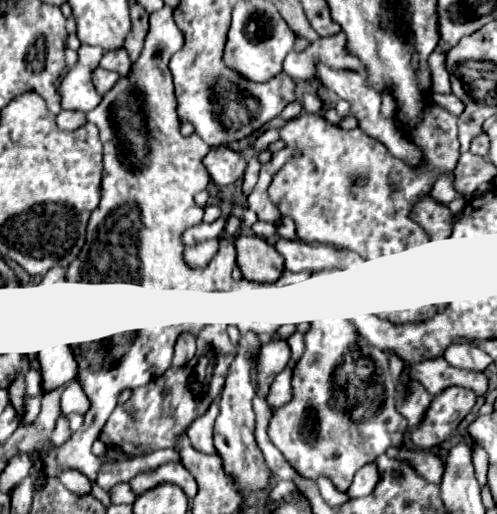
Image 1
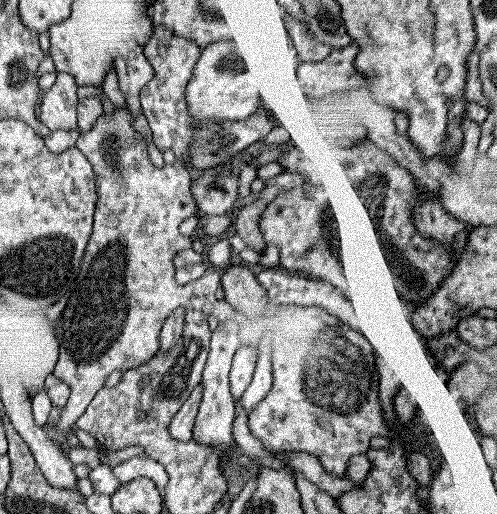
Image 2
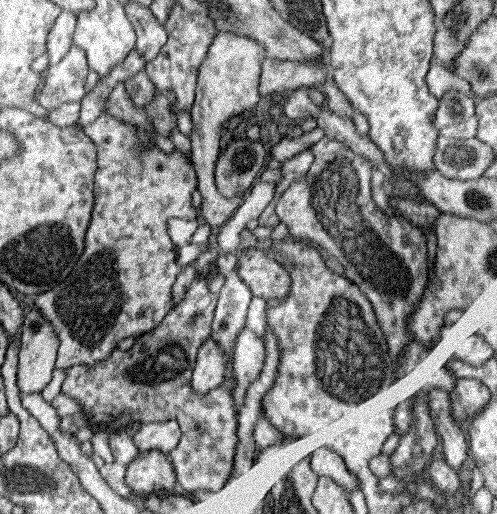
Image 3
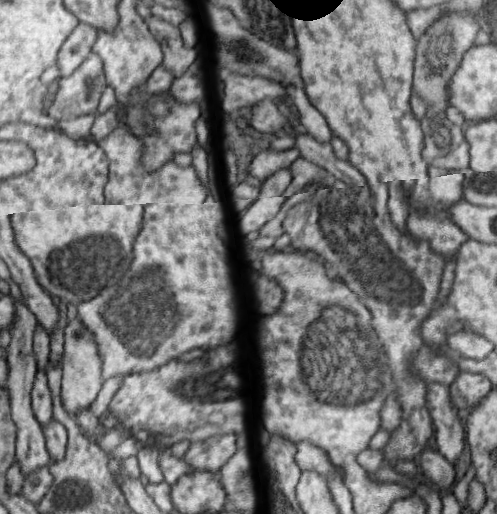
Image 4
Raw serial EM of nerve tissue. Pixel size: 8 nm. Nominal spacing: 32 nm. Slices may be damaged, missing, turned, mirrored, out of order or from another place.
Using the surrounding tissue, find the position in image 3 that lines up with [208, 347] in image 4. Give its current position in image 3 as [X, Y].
[142, 332]

